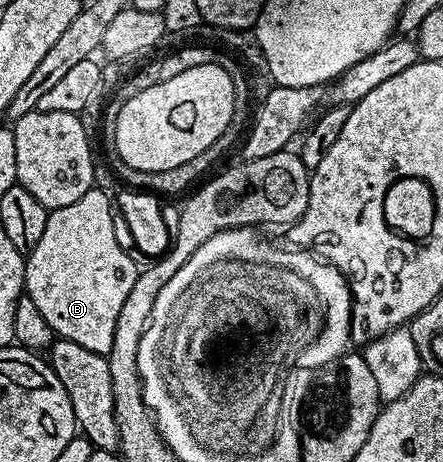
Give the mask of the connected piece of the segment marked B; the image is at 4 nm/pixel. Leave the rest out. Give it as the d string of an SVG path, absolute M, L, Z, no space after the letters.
M91 187L84 195L80 195L80 199L76 199L76 203L68 203L68 207L49 210L46 226L44 227L44 235L40 235L40 243L36 243L36 247L29 250L28 256L25 258L25 296L30 297L32 303L36 303L36 307L40 307L40 315L44 315L44 319L48 319L48 323L53 327L55 334L63 341L80 343L80 347L88 347L88 351L96 351L103 355L110 352L112 335L116 329L116 315L120 315L120 307L124 305L124 299L128 299L128 291L132 291L132 283L136 283L140 272L139 266L132 263L132 259L125 251L120 249L116 241L116 234L113 230L113 217L115 214L115 210L113 208L110 209L109 195L101 193L98 187Z

